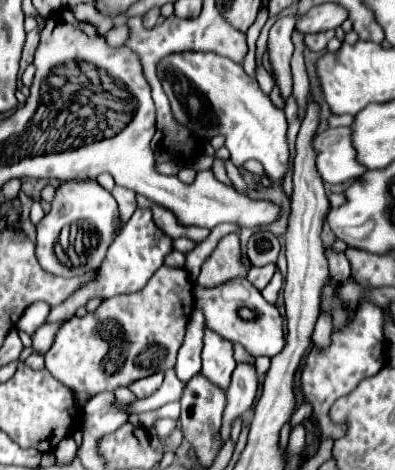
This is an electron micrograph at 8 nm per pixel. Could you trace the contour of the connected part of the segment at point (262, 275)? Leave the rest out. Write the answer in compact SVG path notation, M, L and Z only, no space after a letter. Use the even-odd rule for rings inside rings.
M269 264L269 266L261 266L261 268L255 268L251 266L249 272L247 272L247 280L257 288L257 290L263 290L267 286L267 282L271 280L273 272L275 272L275 264Z

